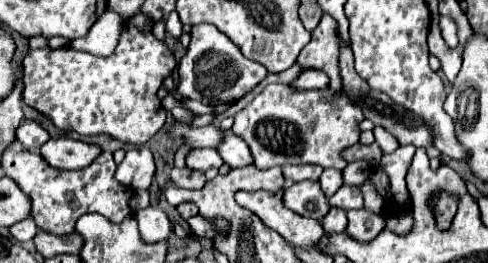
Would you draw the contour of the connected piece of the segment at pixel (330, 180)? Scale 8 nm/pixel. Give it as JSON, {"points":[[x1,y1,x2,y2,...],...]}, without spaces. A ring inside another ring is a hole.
{"points":[[327,168,327,170,323,170,323,174,321,174,319,182,321,182,321,188,323,188,325,196,329,198,331,194,335,194,335,192,343,186,343,174,341,174,339,170]]}

